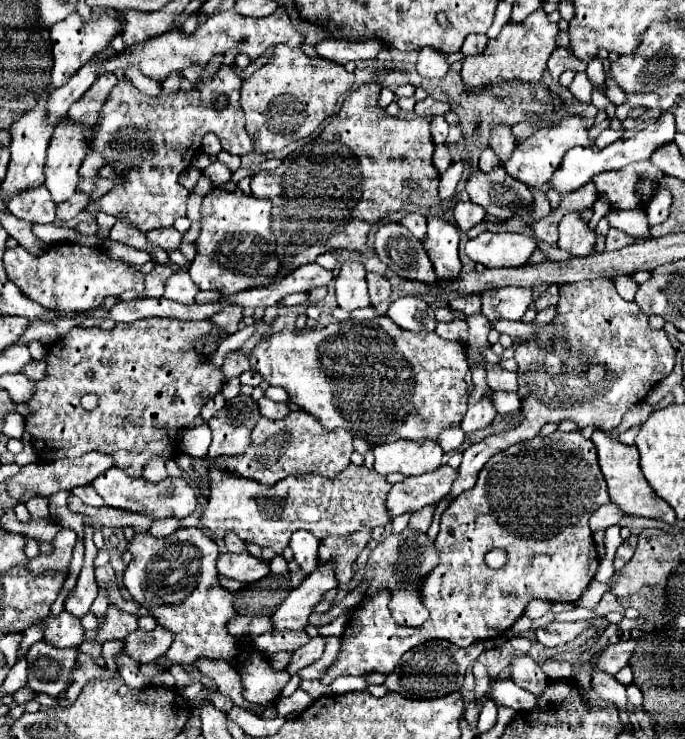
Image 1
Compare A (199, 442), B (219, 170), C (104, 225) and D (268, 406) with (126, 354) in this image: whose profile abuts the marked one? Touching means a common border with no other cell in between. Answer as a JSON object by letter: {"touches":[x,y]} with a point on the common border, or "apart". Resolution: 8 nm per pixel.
{"A":{"touches":[178,436]},"B":"apart","C":"apart","D":"apart"}

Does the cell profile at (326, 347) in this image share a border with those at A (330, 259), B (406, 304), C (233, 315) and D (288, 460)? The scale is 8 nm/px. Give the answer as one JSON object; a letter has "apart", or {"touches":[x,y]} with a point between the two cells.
{"A":"apart","B":{"touches":[407,329]},"C":"apart","D":{"touches":[323,426]}}

